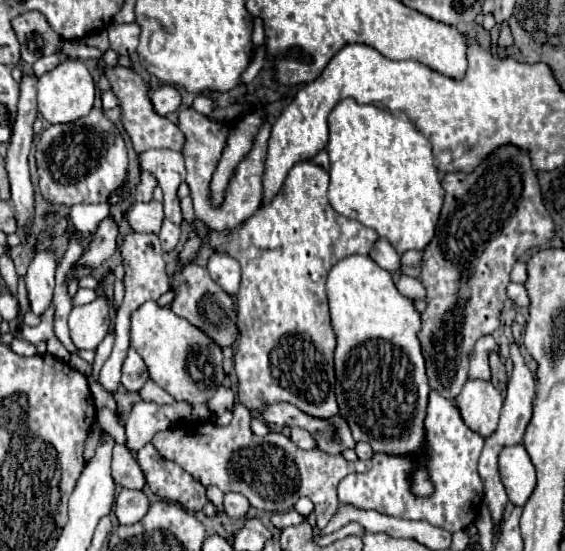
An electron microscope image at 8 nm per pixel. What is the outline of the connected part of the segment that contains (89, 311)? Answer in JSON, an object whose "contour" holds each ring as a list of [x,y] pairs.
{"contour":[[[97,297],[93,303],[83,307],[73,307],[69,315],[69,333],[71,341],[79,349],[97,349],[111,327],[109,303],[103,297]]]}

